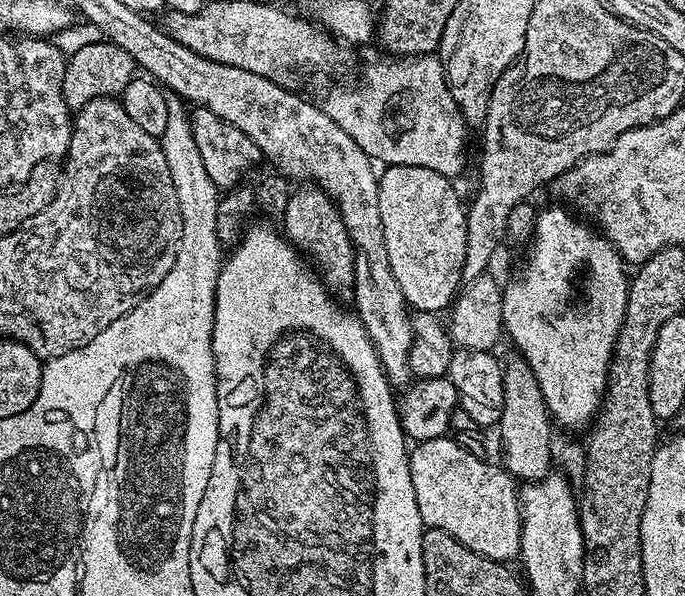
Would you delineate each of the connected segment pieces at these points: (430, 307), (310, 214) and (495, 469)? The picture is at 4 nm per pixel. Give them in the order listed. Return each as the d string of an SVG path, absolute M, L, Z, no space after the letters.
M387 165L379 173L378 210L382 210L382 234L386 234L386 254L390 254L390 270L398 278L398 286L409 309L416 312L443 313L453 303L464 280L466 262L466 204L460 201L449 177L422 166Z
M315 186L297 187L291 193L286 205L282 223L284 223L282 232L288 243L297 252L307 257L324 287L332 293L337 301L351 301L352 283L354 282L354 250L350 242L350 234L346 234L346 226L336 209L336 203L320 188Z
M439 436L433 440L421 440L411 449L408 465L410 482L414 484L414 498L418 514L422 514L425 529L437 528L450 538L462 542L470 550L491 560L515 561L520 554L520 498L517 483L499 463L487 464L484 456L475 457L458 444L456 439Z

